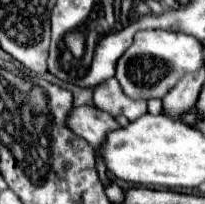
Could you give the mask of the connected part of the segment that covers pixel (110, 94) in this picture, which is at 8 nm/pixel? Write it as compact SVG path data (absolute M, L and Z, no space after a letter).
M115 77L95 87L95 107L109 115L125 115L129 121L147 113L147 101L123 95Z

